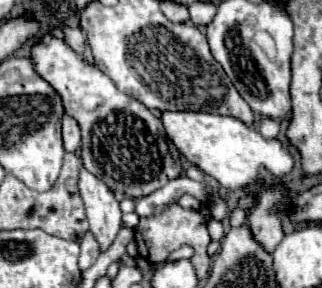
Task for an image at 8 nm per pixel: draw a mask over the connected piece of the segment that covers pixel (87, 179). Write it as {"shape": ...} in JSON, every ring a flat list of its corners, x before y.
{"shape":[[80,166,78,186,86,206,90,232,96,236,100,248,106,250,116,238,122,224,122,212,118,200,114,198,114,192,98,176,92,176,92,172,88,172,84,166]]}

